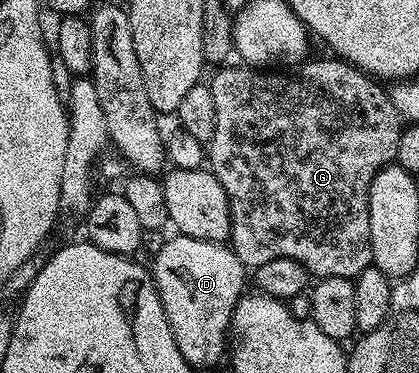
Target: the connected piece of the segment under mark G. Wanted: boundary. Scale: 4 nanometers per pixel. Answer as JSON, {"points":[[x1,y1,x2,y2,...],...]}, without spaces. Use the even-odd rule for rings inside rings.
{"points":[[309,59,295,70,288,70,285,76,275,76,275,71,261,70,251,66,240,68,219,67,210,79,210,87,214,94,214,134,206,142,206,164,222,182,222,190,226,190,226,198,230,202,230,218,232,234,230,247,234,254,244,263,245,269,255,270,266,266,266,262,274,262,274,258,290,258,298,262,313,277,347,276,354,278,362,270,373,267,372,247,370,246,370,214,368,213,368,191,370,182,374,182,374,174,387,164,393,163,400,145,402,121,398,111,388,97,387,91,373,77,361,72,347,60]]}

